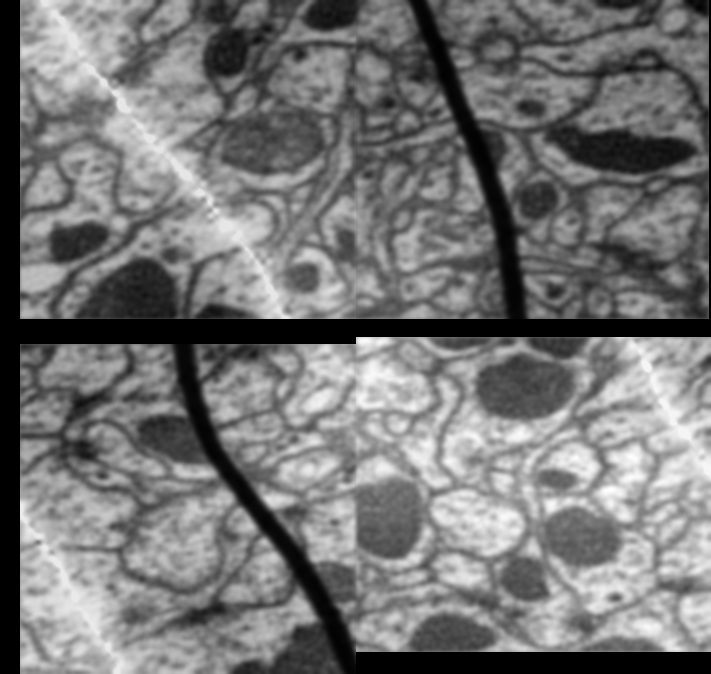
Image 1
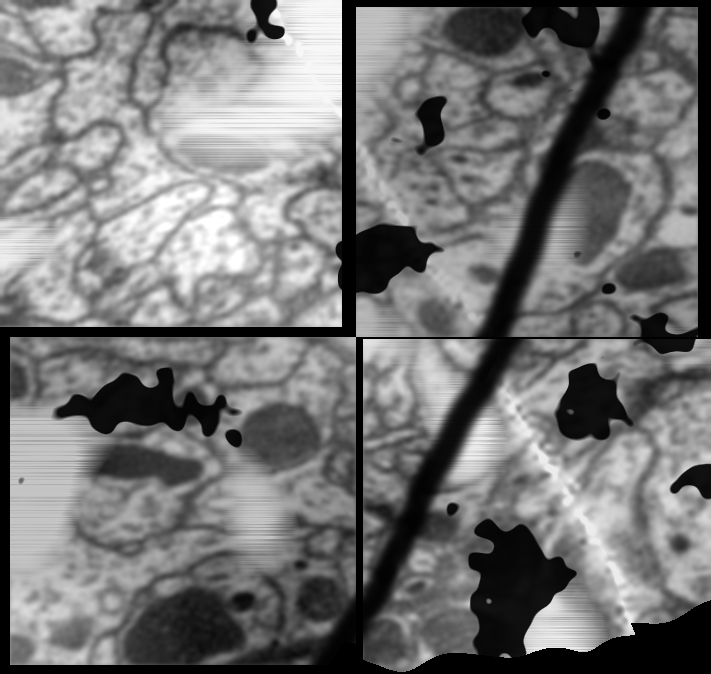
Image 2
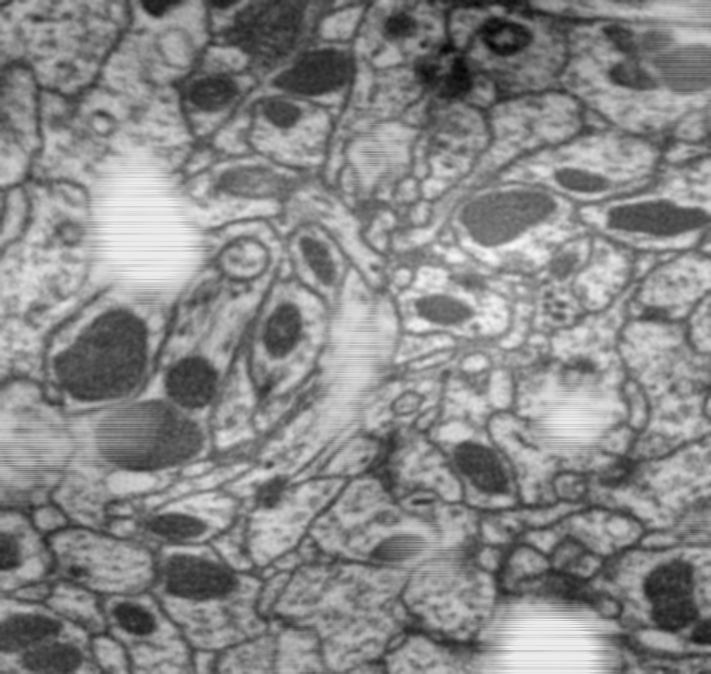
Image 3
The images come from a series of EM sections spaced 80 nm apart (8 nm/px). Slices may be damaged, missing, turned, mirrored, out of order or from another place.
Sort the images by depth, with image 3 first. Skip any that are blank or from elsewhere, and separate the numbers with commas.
3, 1, 2

